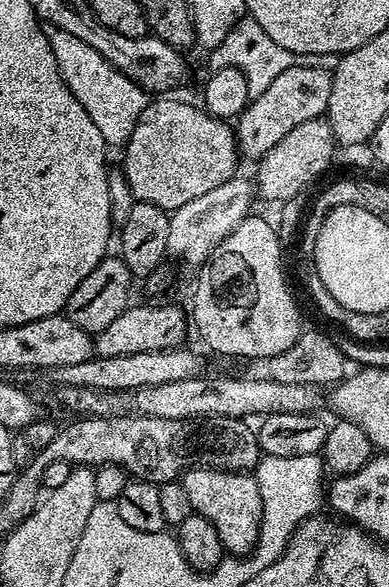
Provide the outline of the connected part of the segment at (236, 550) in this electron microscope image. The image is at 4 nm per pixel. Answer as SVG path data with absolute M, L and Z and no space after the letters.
M196 466L183 473L181 483L189 496L192 512L213 522L217 529L217 538L221 538L224 549L230 555L245 556L255 549L261 530L263 499L254 475Z

